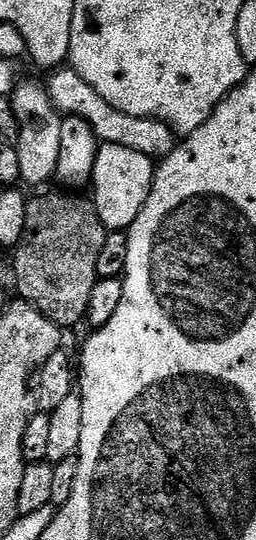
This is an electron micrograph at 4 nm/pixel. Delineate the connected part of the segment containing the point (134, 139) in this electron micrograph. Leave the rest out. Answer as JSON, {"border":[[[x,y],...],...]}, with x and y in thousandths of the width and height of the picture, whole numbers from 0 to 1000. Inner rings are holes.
{"border":[[[230,128],[188,154],[176,167],[215,204],[250,215],[297,213],[328,220],[363,239],[375,257],[391,267],[438,265],[441,269],[488,269],[488,276],[535,276],[535,283],[566,283],[594,291],[656,287],[691,269],[691,252],[668,237],[609,220],[555,220],[520,217],[504,209],[473,209],[395,180],[371,165],[313,143],[301,133],[273,128]]]}

